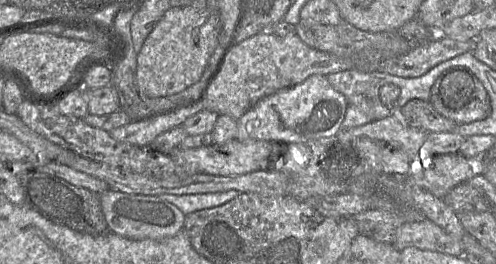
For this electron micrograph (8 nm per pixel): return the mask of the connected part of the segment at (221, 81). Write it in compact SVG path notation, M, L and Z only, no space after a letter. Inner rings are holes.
M262 30L231 48L204 94L203 107L238 120L264 97L301 83L311 75L327 76L353 67L350 58L309 47L295 31L279 37L270 30Z

